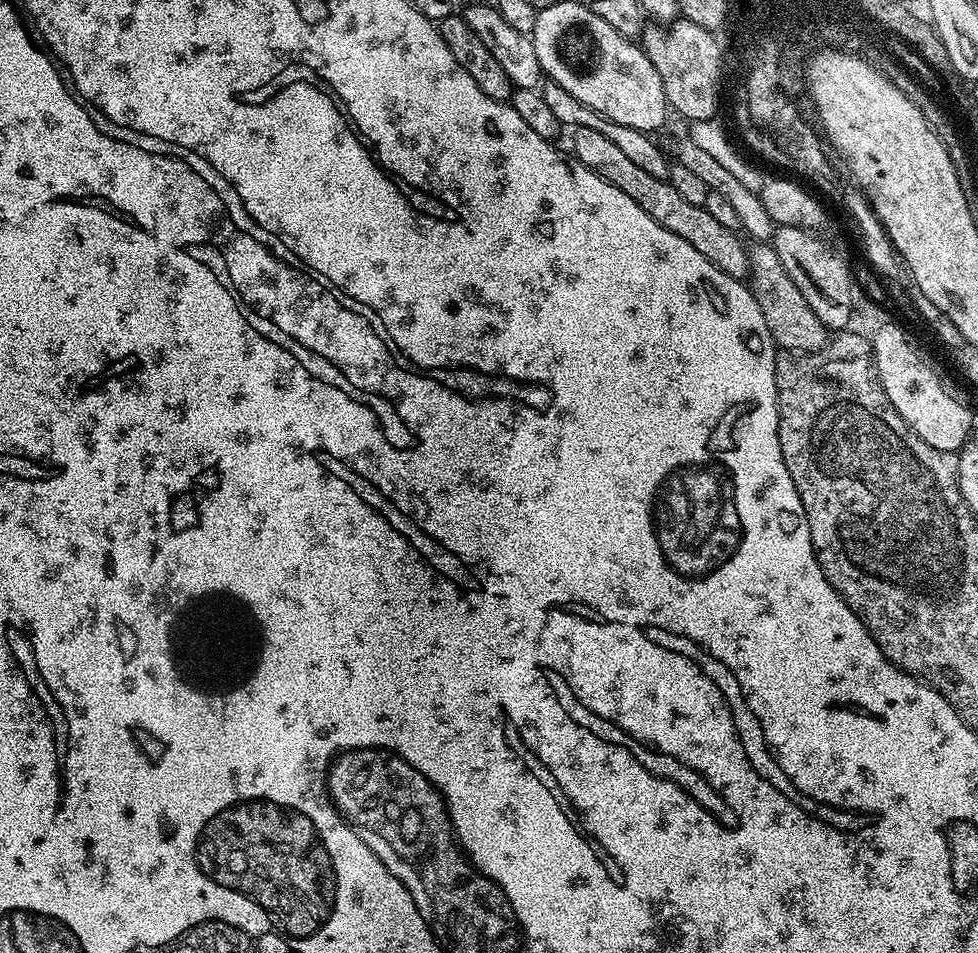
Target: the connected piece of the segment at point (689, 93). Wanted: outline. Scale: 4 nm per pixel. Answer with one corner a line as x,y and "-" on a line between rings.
683,18
671,21
667,27
656,22
649,25
642,47
662,78
669,109
675,115
677,112
685,116
688,122
713,119
720,108
720,44
715,40
717,37

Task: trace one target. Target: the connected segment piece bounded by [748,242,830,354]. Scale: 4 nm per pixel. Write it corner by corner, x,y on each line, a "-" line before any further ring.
756,242
749,247
748,271
750,291
777,345
783,351
793,354
822,351
829,342
830,329
822,322
822,318
818,318
818,314
814,314
814,310
810,310
810,302
806,302
806,298
802,298
802,290
794,286
794,278
786,274
786,266
782,266
782,258
778,258
771,243

